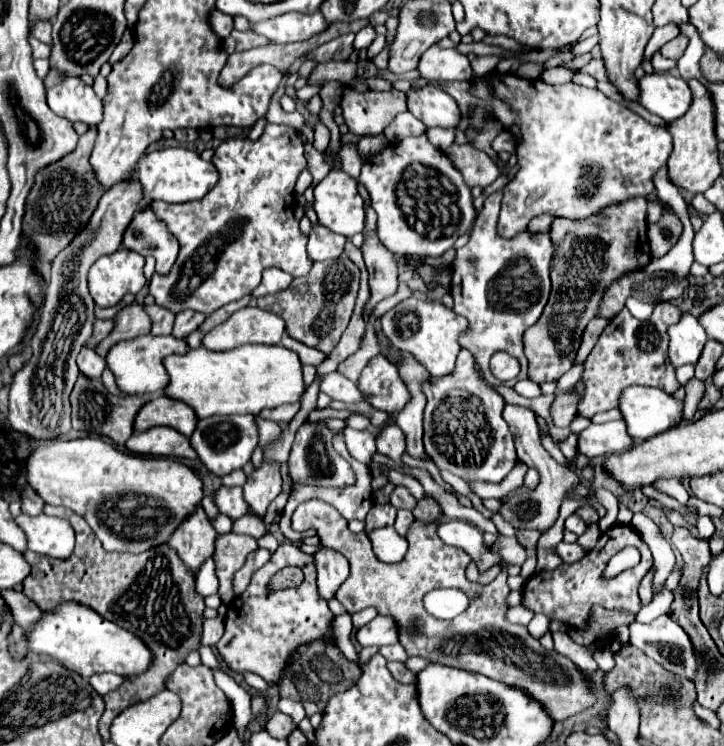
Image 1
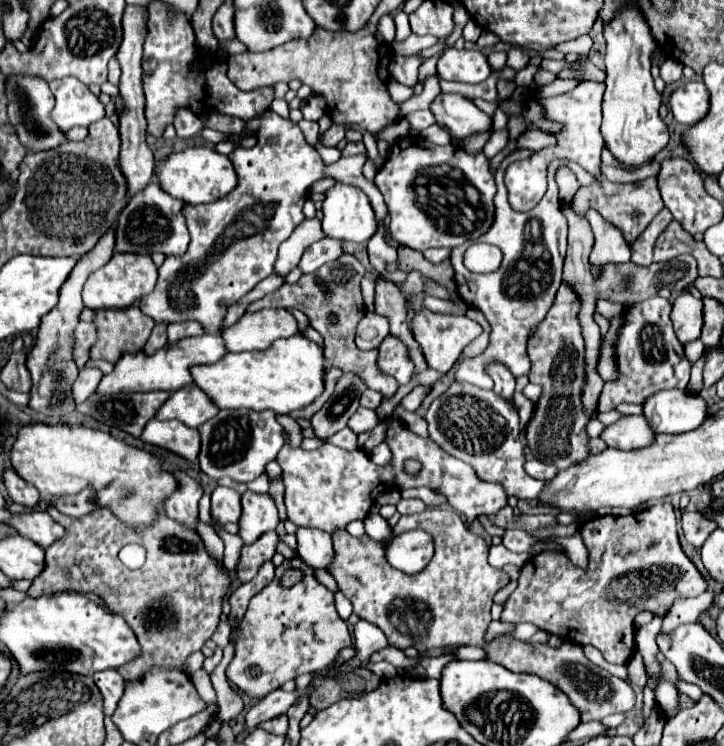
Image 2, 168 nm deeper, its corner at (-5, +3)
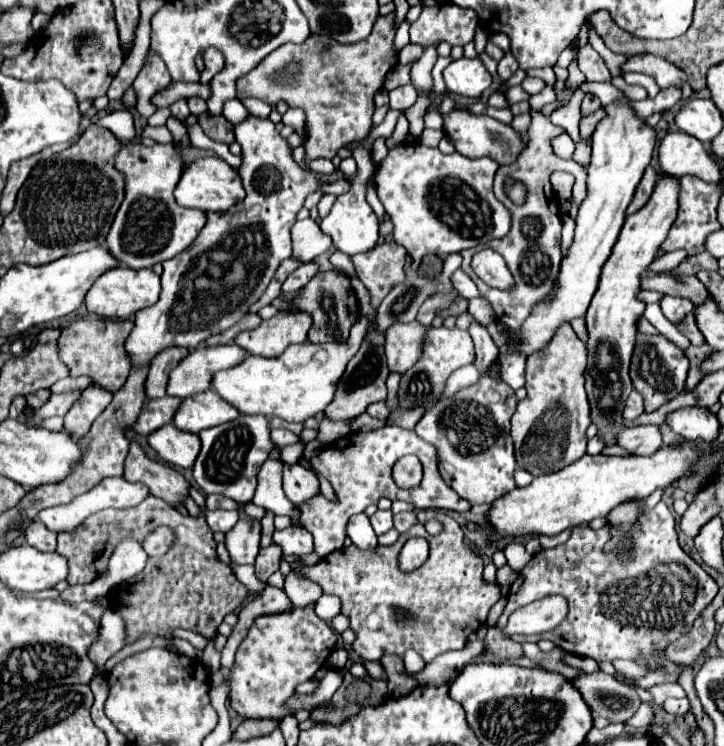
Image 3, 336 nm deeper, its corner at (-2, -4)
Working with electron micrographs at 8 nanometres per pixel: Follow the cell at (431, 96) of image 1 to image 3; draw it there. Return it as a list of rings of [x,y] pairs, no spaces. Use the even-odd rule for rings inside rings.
[[[450,111],[448,115],[444,115],[444,133],[448,135],[450,143],[456,147],[458,153],[462,153],[464,157],[470,159],[478,159],[478,157],[490,157],[494,161],[498,161],[500,165],[510,165],[518,159],[518,155],[526,149],[526,141],[522,141],[522,137],[506,123],[500,123],[492,117],[484,115],[472,115],[468,111]]]

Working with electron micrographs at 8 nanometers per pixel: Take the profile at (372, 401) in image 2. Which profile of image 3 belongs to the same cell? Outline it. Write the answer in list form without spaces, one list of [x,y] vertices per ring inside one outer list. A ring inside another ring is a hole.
[[[372,403],[368,409],[366,409],[368,415],[376,417],[376,419],[388,419],[390,417],[390,407],[386,403]]]

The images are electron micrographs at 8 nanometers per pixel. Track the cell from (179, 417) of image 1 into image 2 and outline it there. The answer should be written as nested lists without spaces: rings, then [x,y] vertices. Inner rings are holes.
[[[189,384],[177,392],[173,392],[167,402],[157,410],[157,420],[179,420],[189,428],[199,428],[203,422],[213,418],[219,412],[219,408],[213,406],[213,402],[197,388],[195,384]]]

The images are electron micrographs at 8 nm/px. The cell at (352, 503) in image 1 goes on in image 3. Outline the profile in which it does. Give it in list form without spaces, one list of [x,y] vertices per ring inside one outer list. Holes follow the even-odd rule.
[[[384,425],[380,429],[374,431],[352,431],[350,435],[346,435],[344,439],[338,439],[336,443],[324,447],[320,451],[320,455],[314,455],[312,459],[308,459],[312,471],[316,475],[324,475],[332,487],[336,487],[336,495],[338,495],[338,503],[326,501],[320,493],[308,501],[306,505],[300,505],[300,521],[304,525],[304,529],[308,529],[314,537],[314,551],[318,553],[318,557],[326,557],[332,551],[338,551],[346,539],[344,533],[344,525],[346,521],[356,515],[362,513],[368,505],[378,503],[380,497],[388,497],[390,501],[408,501],[414,503],[416,509],[450,509],[450,511],[468,511],[470,503],[462,501],[462,497],[458,497],[454,493],[454,489],[450,489],[440,473],[438,473],[438,457],[436,457],[436,449],[422,441],[414,431],[396,427],[396,425]],[[404,455],[416,455],[422,463],[424,469],[424,477],[422,483],[410,489],[402,489],[394,483],[392,479],[392,465],[396,463],[396,459],[404,457]]]

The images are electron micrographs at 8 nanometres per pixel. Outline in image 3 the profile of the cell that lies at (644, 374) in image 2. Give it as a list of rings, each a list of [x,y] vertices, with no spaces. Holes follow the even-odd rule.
[[[642,333],[638,335],[634,355],[632,355],[632,365],[630,365],[630,377],[634,381],[634,389],[638,389],[644,397],[646,413],[656,411],[660,405],[668,403],[678,393],[682,393],[686,373],[688,373],[688,361],[674,343],[670,343],[664,337],[650,337]]]

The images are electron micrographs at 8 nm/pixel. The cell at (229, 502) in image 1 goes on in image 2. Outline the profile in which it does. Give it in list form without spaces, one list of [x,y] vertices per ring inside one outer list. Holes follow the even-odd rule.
[[[217,486],[213,490],[213,502],[211,502],[211,514],[219,524],[227,522],[239,522],[241,518],[241,494],[233,488]]]

